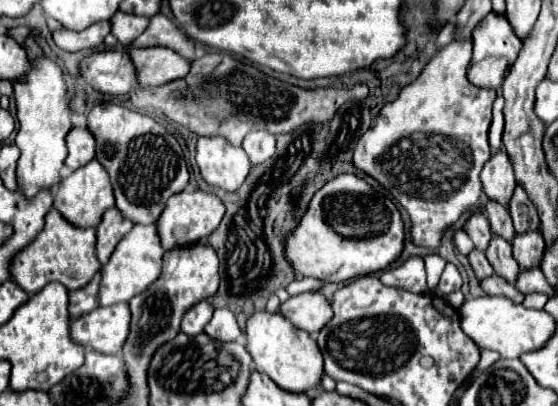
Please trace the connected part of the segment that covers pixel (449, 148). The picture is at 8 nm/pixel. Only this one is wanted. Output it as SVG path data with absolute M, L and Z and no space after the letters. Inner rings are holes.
M456 39L442 47L436 57L424 67L420 77L404 87L396 101L388 103L376 123L360 137L354 151L354 165L364 173L372 175L406 207L412 219L412 241L424 247L438 247L446 227L454 225L464 211L482 209L480 195L480 171L490 159L492 151L488 145L488 127L492 121L492 103L496 97L494 89L476 87L468 81L466 71L472 59L472 41Z

